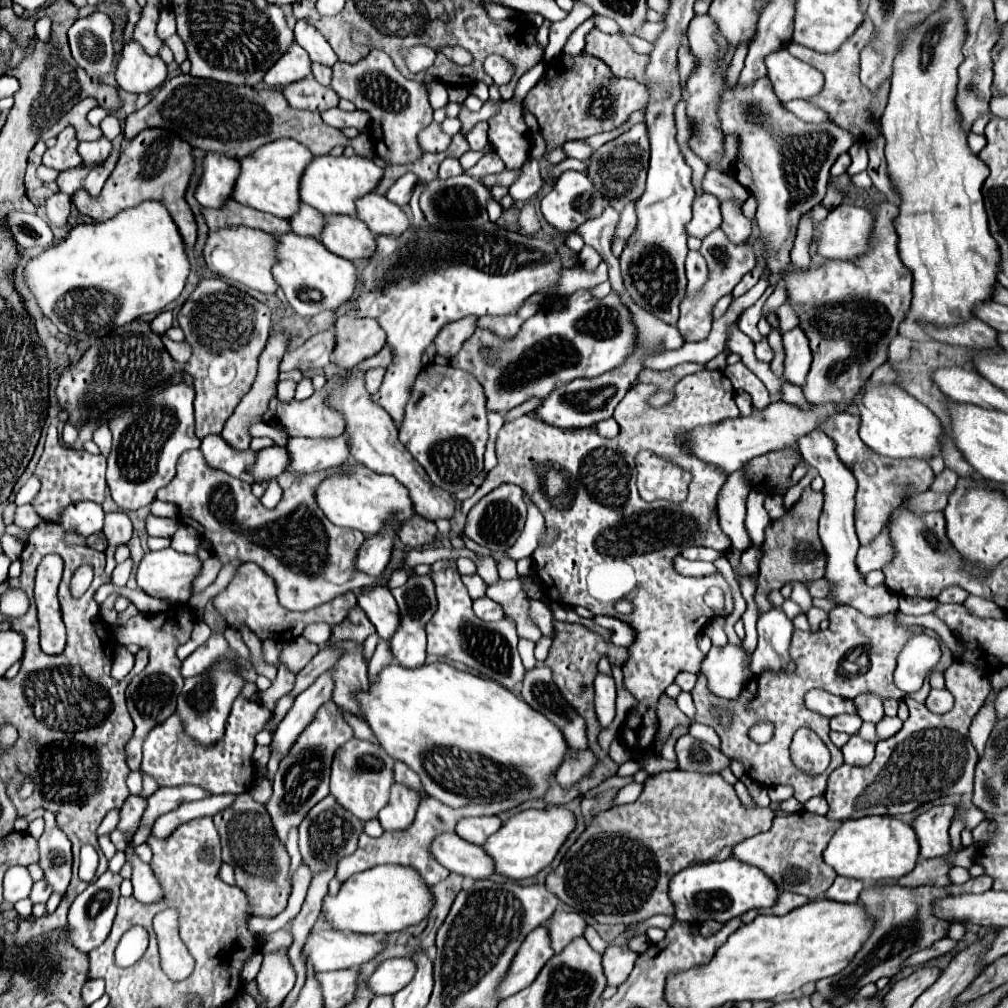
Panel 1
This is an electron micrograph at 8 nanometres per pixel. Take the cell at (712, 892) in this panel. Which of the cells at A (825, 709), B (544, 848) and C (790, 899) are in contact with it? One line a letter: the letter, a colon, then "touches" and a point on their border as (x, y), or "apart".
A: apart
B: apart
C: touches (773, 902)

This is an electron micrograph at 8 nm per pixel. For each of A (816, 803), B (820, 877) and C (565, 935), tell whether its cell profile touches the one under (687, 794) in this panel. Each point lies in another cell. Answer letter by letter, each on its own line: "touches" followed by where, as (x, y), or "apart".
A: apart
B: touches (758, 833)
C: touches (577, 911)

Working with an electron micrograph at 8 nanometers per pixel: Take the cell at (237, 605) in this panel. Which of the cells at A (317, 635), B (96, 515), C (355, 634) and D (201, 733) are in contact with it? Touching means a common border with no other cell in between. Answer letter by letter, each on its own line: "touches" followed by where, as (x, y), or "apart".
A: touches (315, 622)
B: apart
C: touches (345, 616)
D: apart

